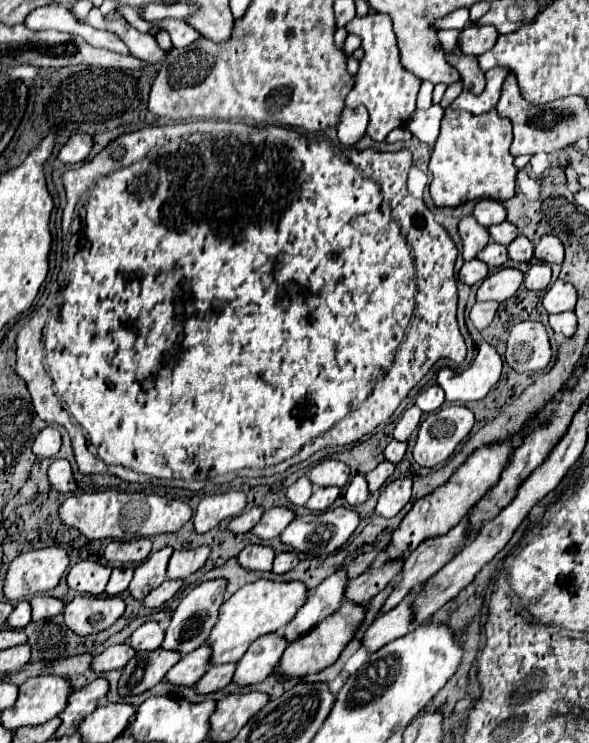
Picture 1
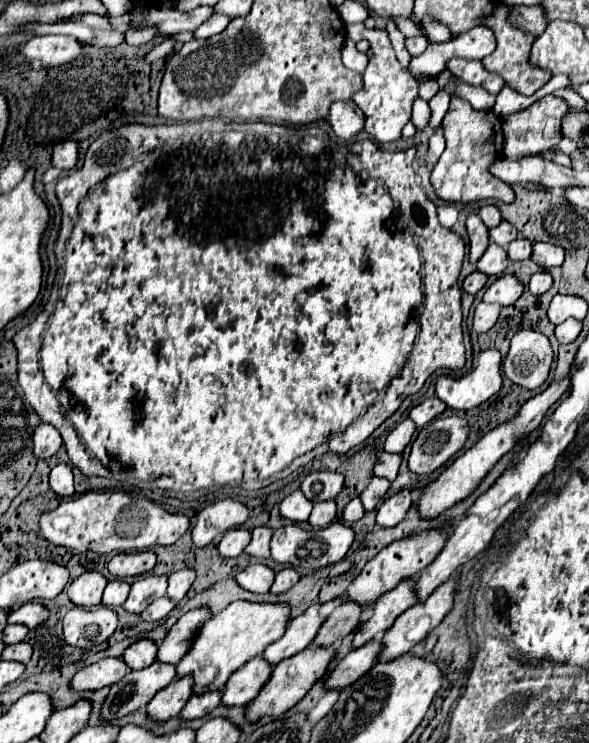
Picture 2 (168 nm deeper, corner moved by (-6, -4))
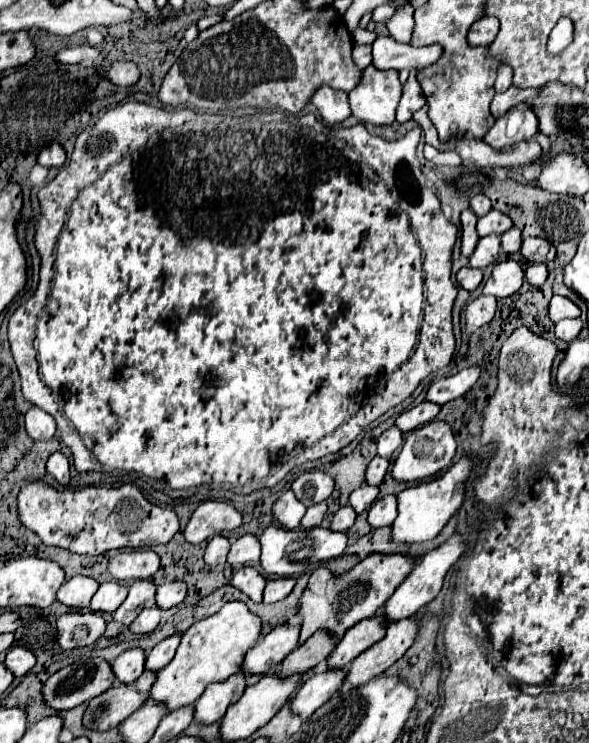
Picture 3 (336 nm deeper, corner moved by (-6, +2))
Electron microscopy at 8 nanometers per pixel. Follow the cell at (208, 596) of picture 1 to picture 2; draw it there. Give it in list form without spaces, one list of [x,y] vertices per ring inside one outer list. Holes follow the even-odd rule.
[[[194,608],[186,612],[166,634],[166,638],[158,644],[158,662],[164,664],[178,664],[178,660],[188,652],[190,642],[194,640],[198,628],[210,618],[206,608]]]

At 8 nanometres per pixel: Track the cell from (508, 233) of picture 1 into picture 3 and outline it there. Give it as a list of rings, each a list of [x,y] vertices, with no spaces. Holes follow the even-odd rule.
[[[490,210],[486,216],[482,216],[478,220],[478,236],[488,236],[488,234],[504,234],[506,230],[510,230],[514,224],[510,220],[510,216],[498,212],[498,210]]]

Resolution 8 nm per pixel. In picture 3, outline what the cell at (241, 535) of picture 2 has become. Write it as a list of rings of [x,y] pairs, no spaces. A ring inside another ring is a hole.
[[[216,534],[206,546],[204,560],[206,560],[206,564],[212,564],[212,566],[224,564],[228,558],[228,552],[230,552],[230,538],[224,534]]]

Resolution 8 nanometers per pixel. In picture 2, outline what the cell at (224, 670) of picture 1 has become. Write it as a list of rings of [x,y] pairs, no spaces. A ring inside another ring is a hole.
[[[214,690],[214,692],[206,692],[202,696],[192,696],[186,706],[180,712],[180,720],[194,720],[194,718],[204,718],[206,714],[210,714],[218,704],[220,704],[222,692]]]

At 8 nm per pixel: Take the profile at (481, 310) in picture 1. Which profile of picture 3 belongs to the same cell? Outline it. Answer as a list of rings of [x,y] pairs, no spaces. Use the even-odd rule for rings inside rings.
[[[484,294],[478,296],[464,310],[468,328],[480,328],[488,324],[494,318],[494,312],[496,312],[496,296],[484,296]]]

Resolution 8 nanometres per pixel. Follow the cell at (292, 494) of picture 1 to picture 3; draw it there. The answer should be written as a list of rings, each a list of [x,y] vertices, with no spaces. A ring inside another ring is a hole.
[[[286,490],[274,504],[272,508],[272,514],[274,518],[288,530],[294,530],[300,526],[300,520],[306,512],[306,506],[294,496],[292,490]]]

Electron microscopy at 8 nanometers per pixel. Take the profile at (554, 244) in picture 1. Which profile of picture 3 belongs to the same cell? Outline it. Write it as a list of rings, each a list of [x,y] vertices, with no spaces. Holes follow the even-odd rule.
[[[524,238],[520,252],[528,262],[548,264],[556,258],[556,248],[544,238]]]

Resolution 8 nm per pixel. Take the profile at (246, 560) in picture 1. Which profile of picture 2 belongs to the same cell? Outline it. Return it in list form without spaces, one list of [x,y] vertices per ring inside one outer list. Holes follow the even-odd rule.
[[[252,564],[236,576],[236,582],[254,594],[266,594],[274,582],[274,572],[264,564]]]

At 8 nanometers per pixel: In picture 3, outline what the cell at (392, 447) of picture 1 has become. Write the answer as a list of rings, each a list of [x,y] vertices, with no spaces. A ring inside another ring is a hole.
[[[374,456],[374,460],[368,464],[368,470],[366,470],[366,482],[378,486],[384,480],[388,468],[390,468],[390,460],[388,458]]]

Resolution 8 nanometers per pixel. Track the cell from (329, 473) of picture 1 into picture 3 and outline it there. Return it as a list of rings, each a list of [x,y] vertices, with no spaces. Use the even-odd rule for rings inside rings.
[[[310,470],[292,482],[292,490],[304,506],[312,506],[324,502],[332,494],[334,478],[322,470]]]

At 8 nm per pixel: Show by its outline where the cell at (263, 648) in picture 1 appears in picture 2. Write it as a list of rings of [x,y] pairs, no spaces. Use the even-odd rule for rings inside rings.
[[[262,656],[252,658],[246,666],[242,666],[242,670],[236,670],[236,674],[228,678],[222,690],[222,704],[246,706],[258,696],[270,674],[272,674],[272,666]]]

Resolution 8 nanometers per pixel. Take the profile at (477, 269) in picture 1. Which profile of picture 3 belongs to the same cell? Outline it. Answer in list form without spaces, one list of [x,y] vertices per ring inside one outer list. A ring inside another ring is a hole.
[[[466,266],[466,268],[462,268],[462,270],[456,274],[456,280],[458,280],[458,284],[460,284],[462,288],[466,288],[468,292],[472,292],[472,290],[476,290],[478,284],[482,282],[482,270],[476,270],[476,268]]]

